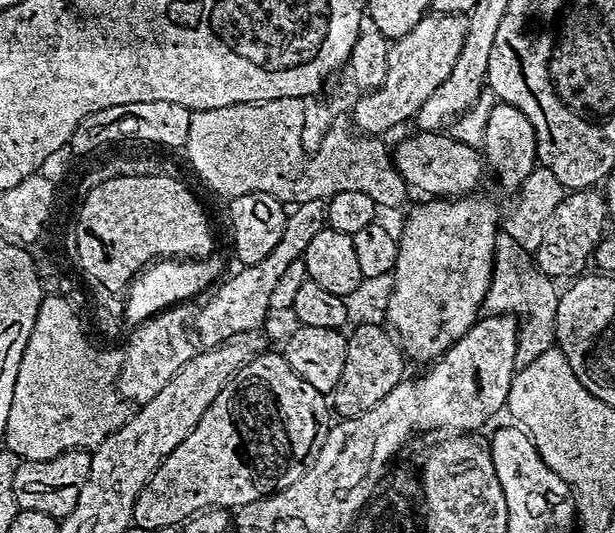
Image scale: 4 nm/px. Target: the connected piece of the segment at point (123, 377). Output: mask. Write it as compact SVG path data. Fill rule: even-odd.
M187 304L172 305L144 319L131 330L116 376L116 391L123 400L147 403L168 385L184 364L199 354L197 337L191 327L192 312Z

